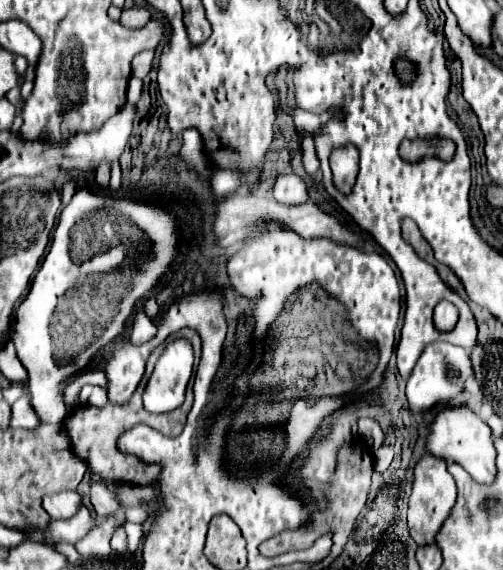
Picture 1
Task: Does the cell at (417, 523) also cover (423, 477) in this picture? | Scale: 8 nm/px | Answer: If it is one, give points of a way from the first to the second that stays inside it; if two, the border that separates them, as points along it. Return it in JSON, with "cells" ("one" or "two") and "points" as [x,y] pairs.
{"cells":"one","points":[[416,500]]}

